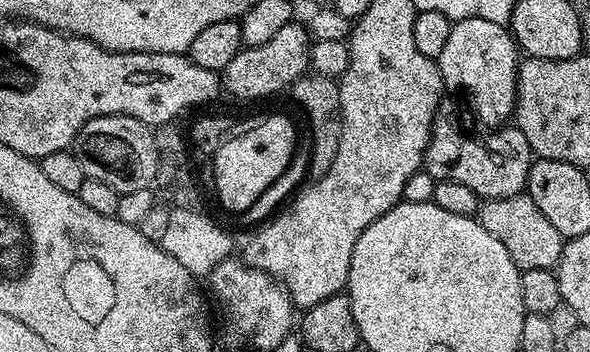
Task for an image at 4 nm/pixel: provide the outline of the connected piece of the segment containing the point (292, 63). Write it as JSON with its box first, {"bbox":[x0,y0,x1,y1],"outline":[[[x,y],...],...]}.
{"bbox":[222,20,310,98],"outline":[[[293,20],[281,28],[266,44],[249,46],[238,52],[222,72],[222,86],[236,98],[268,98],[287,91],[304,74],[309,73],[310,31],[303,21]]]}

